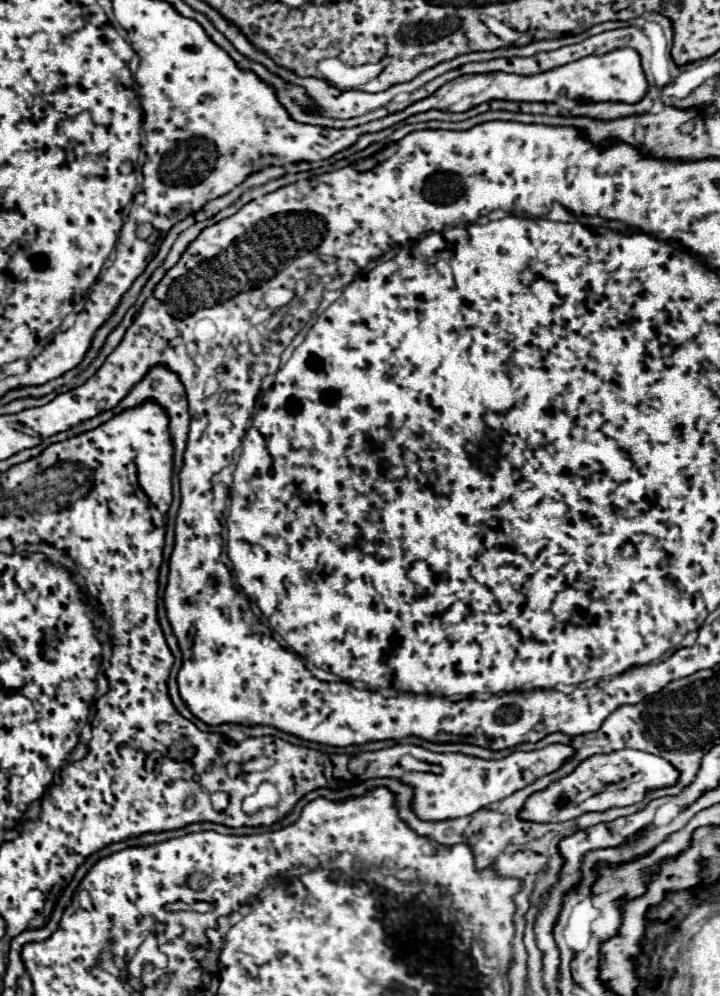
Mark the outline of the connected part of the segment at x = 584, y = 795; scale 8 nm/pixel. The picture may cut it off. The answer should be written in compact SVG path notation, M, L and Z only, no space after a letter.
M622 749L612 751L608 755L592 755L590 759L582 761L574 773L552 783L546 791L534 793L526 801L520 817L536 823L570 821L590 811L608 811L612 807L634 805L640 799L644 799L648 791L660 787L672 787L678 783L678 779L680 773L676 771L676 767L672 767L672 763L652 753Z

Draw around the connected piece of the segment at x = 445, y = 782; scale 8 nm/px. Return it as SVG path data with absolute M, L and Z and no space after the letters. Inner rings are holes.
M394 745L388 749L372 751L368 753L368 767L362 775L362 779L370 777L396 777L408 785L414 787L414 801L412 807L420 819L426 821L438 821L438 819L454 819L454 817L466 817L474 811L488 807L490 803L502 801L508 795L512 795L518 789L524 789L526 785L534 783L536 779L560 769L568 759L572 757L572 747L568 745L548 745L538 751L514 751L512 755L498 759L498 761L486 761L462 753L432 753L418 745ZM412 755L426 763L442 765L442 773L410 773L400 767L400 757Z

